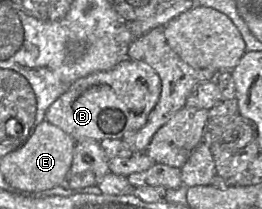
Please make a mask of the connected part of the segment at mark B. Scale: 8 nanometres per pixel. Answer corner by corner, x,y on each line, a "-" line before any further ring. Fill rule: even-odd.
126,58
113,68
91,73
74,81
47,109
45,120
76,139
100,142
122,139
143,127
157,104
161,80
157,72
142,61

